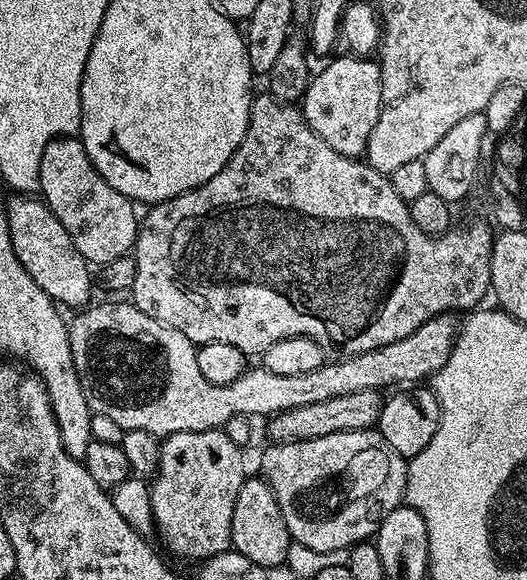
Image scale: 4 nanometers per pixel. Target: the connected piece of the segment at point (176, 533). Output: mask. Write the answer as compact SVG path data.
M210 428L200 432L178 432L166 437L158 445L158 469L150 481L151 509L153 524L163 535L167 548L175 556L202 562L231 548L231 527L233 526L233 506L241 490L244 449L234 444L223 430Z

